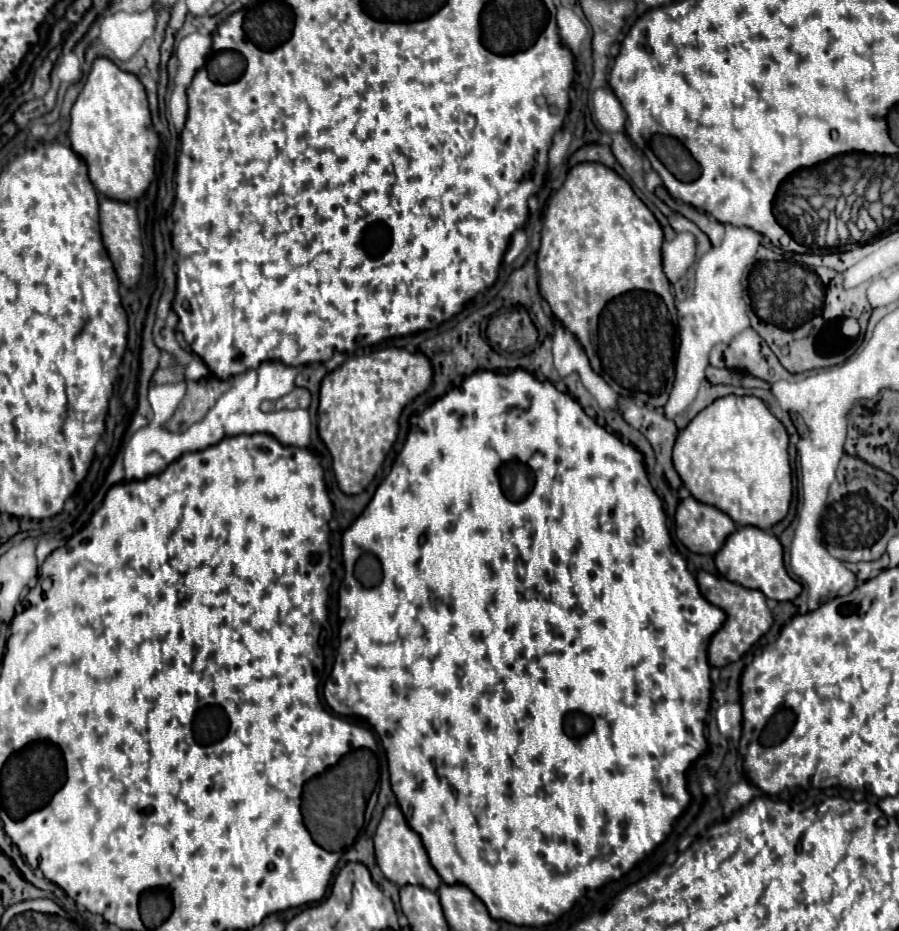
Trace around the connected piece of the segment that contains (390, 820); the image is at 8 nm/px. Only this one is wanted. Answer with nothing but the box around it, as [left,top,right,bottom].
[374,805,442,891]

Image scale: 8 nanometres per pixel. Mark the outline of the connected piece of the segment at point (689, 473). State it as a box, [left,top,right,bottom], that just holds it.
[674,395,792,529]

